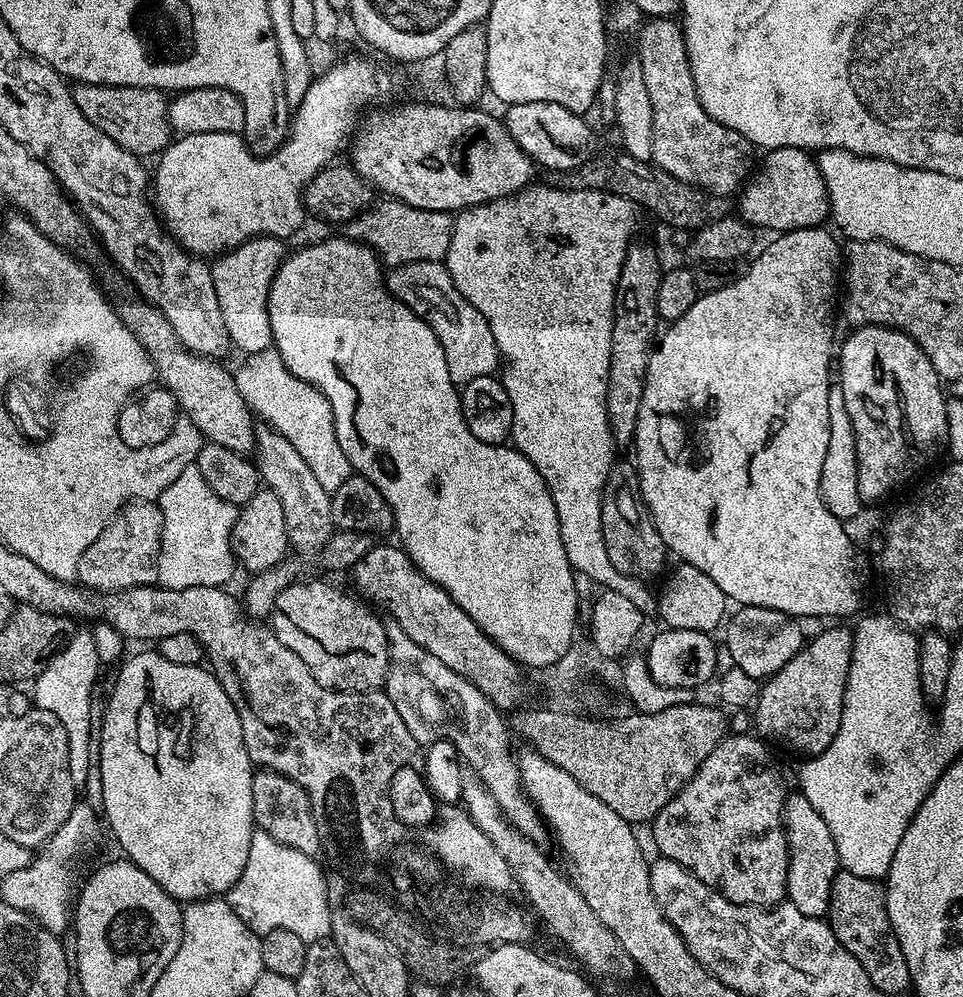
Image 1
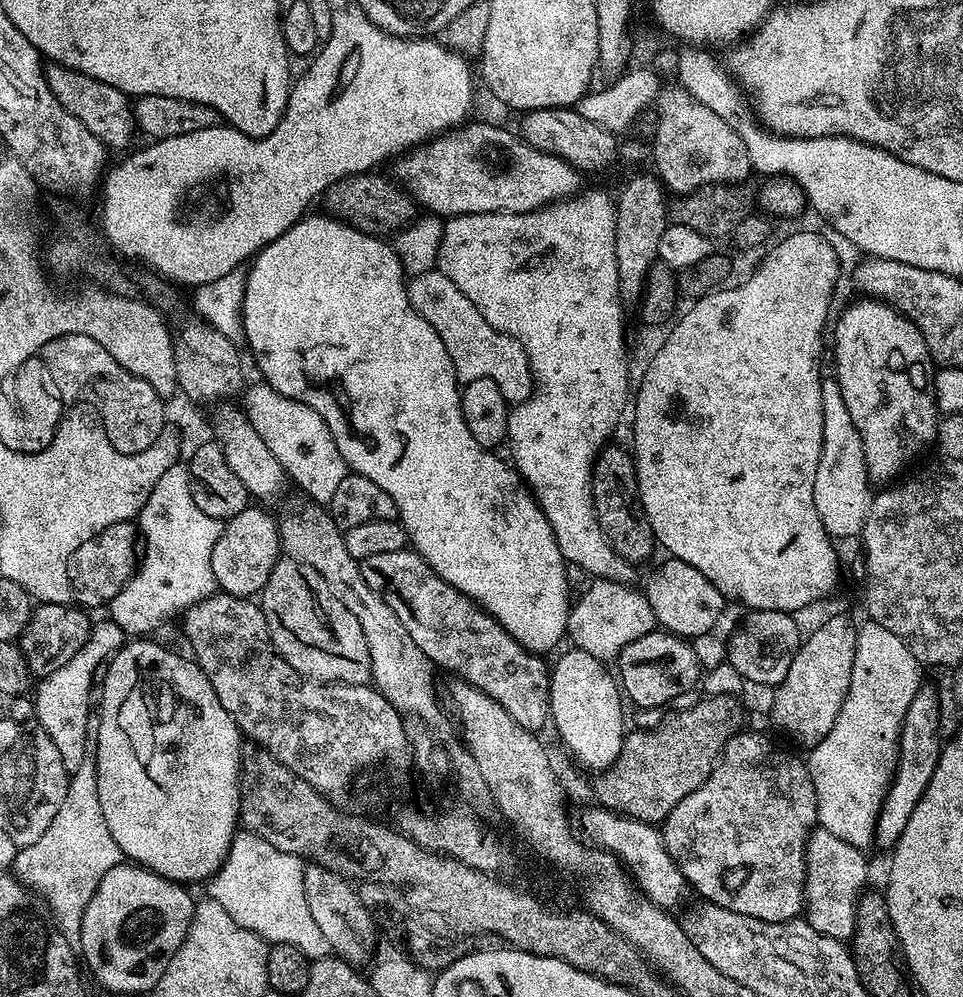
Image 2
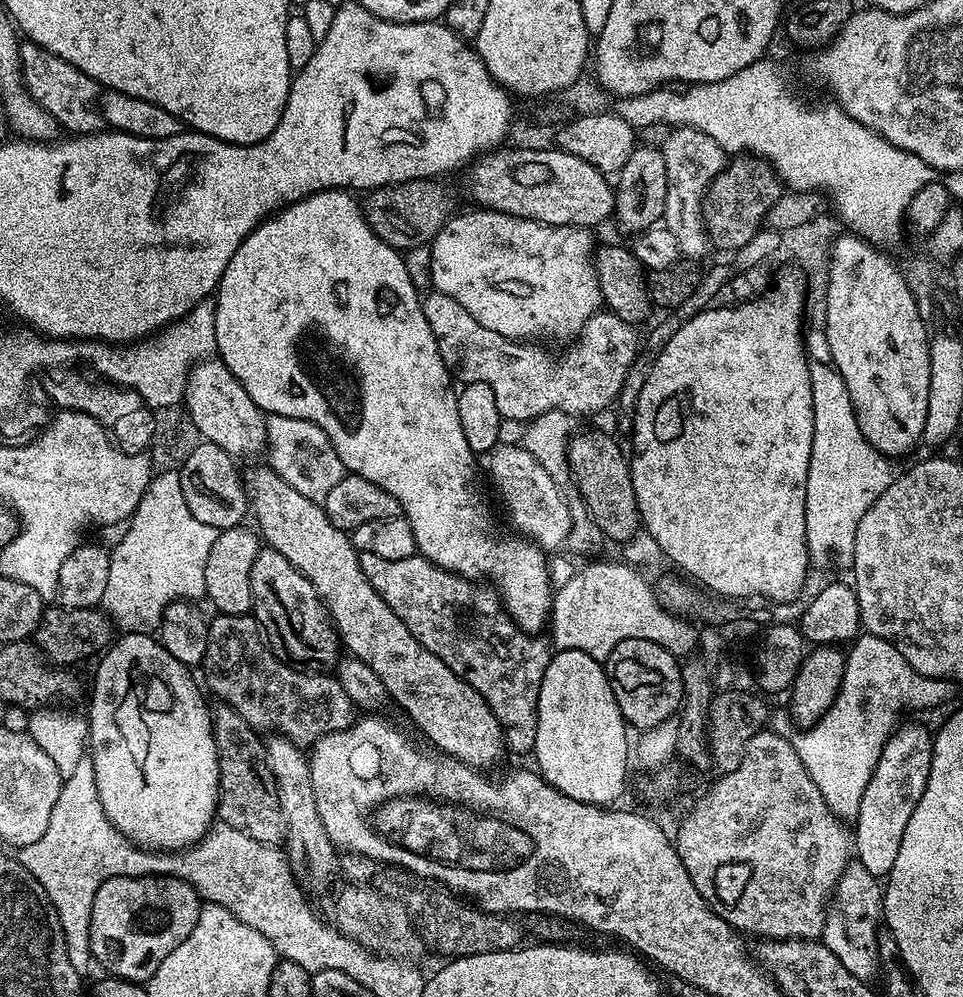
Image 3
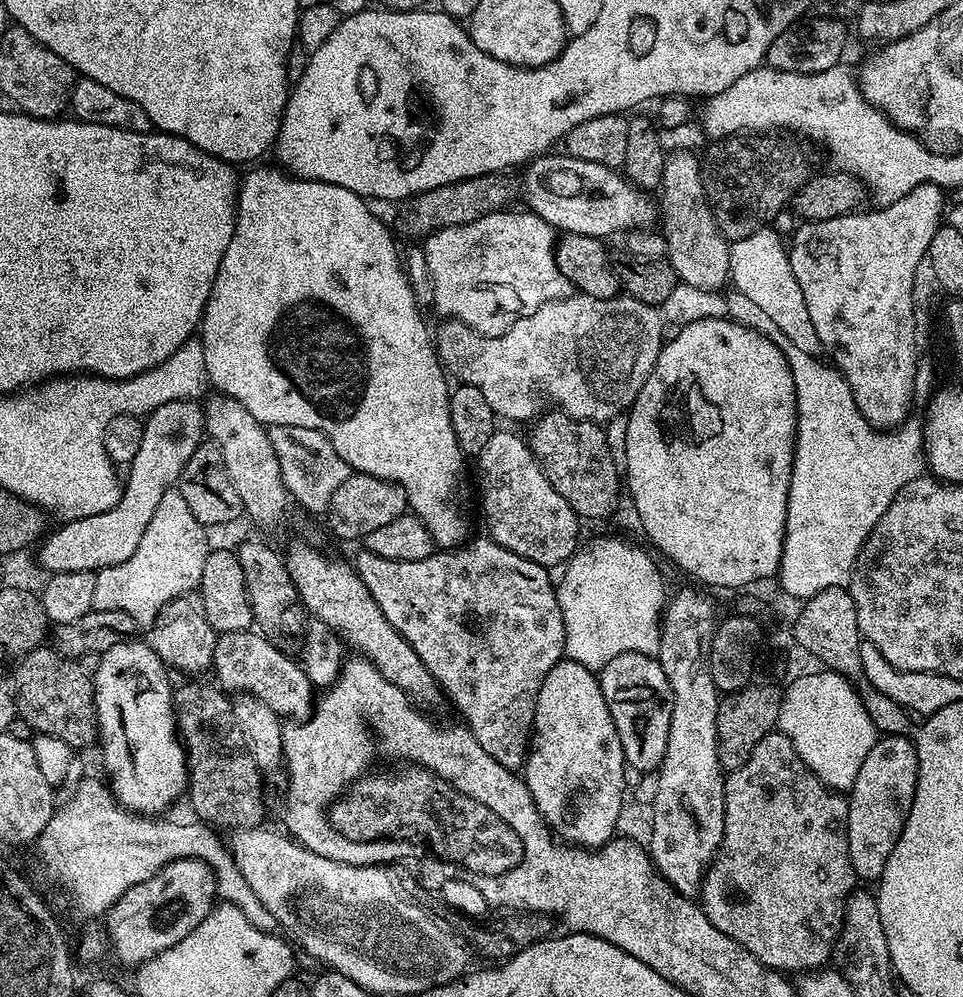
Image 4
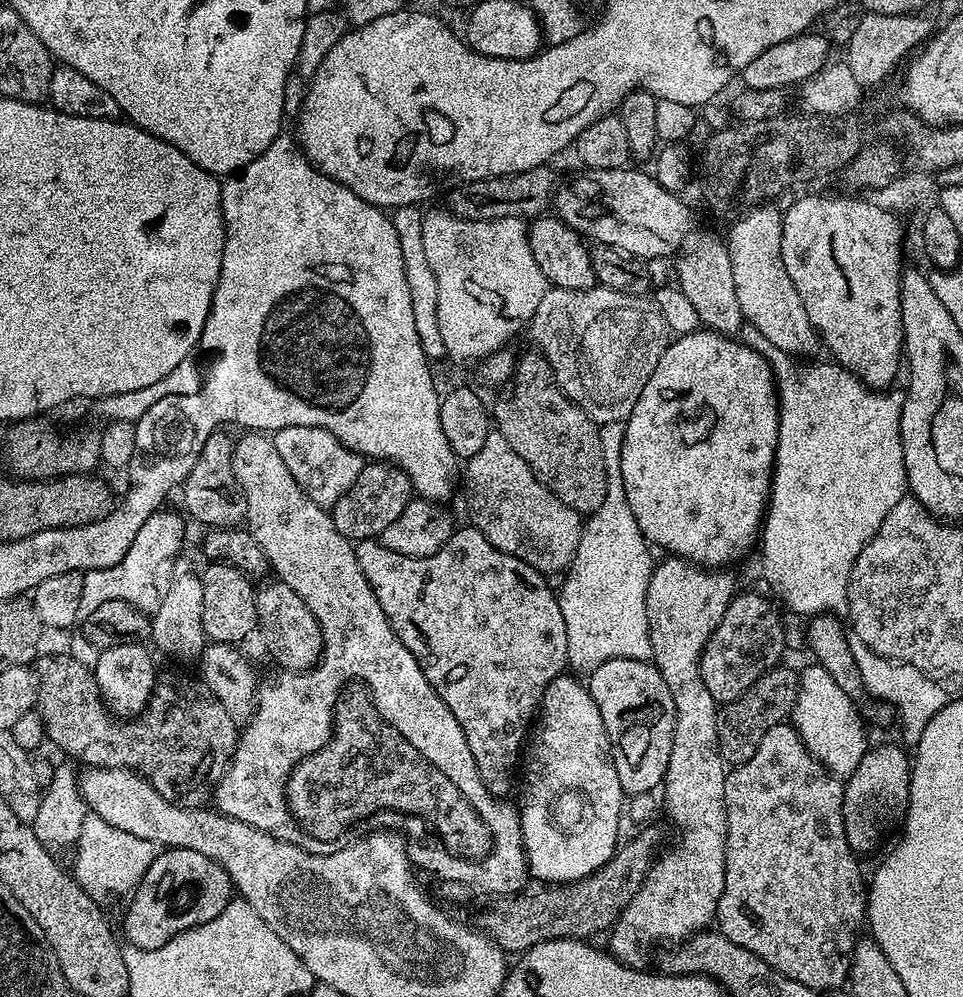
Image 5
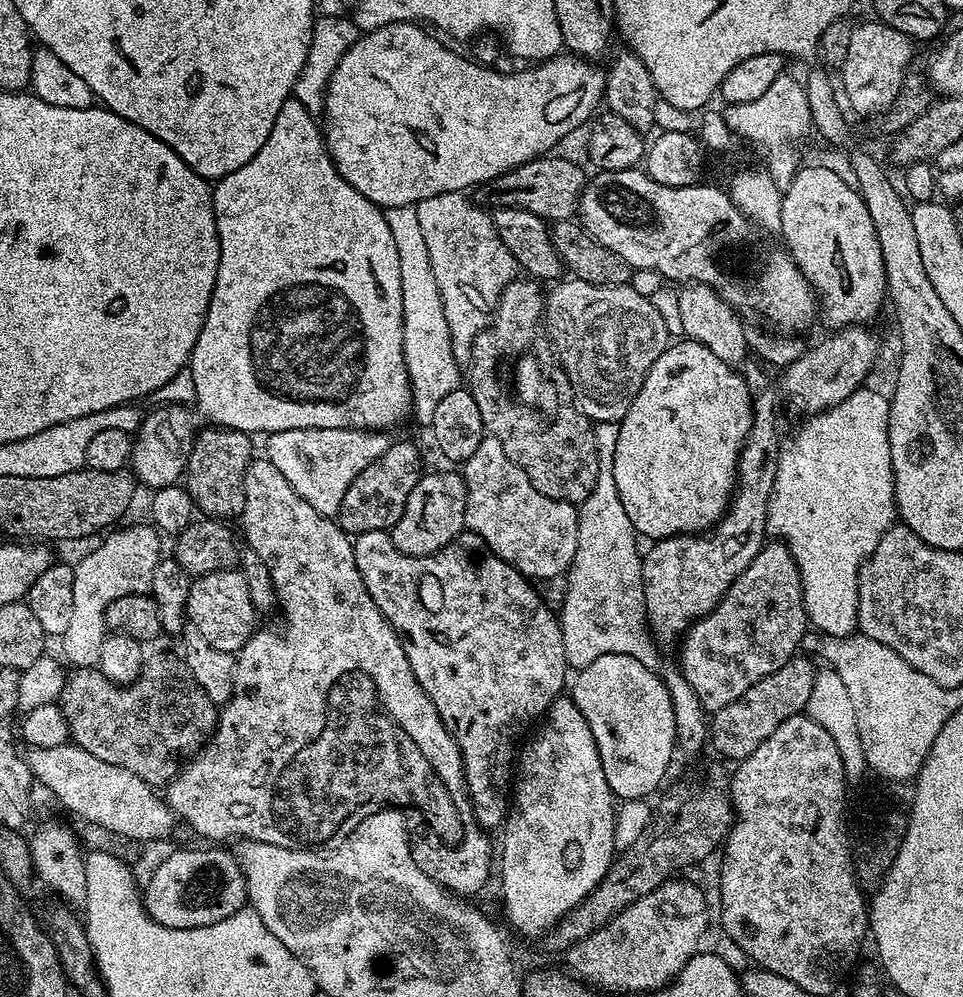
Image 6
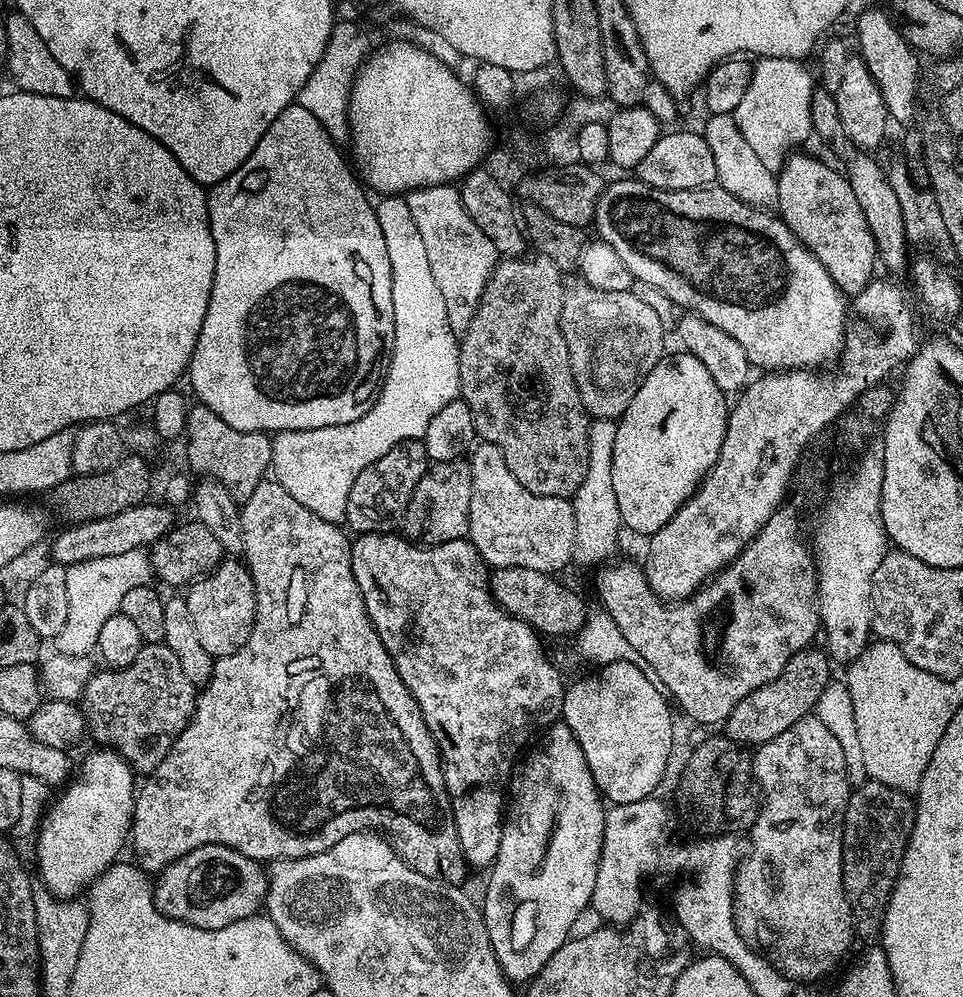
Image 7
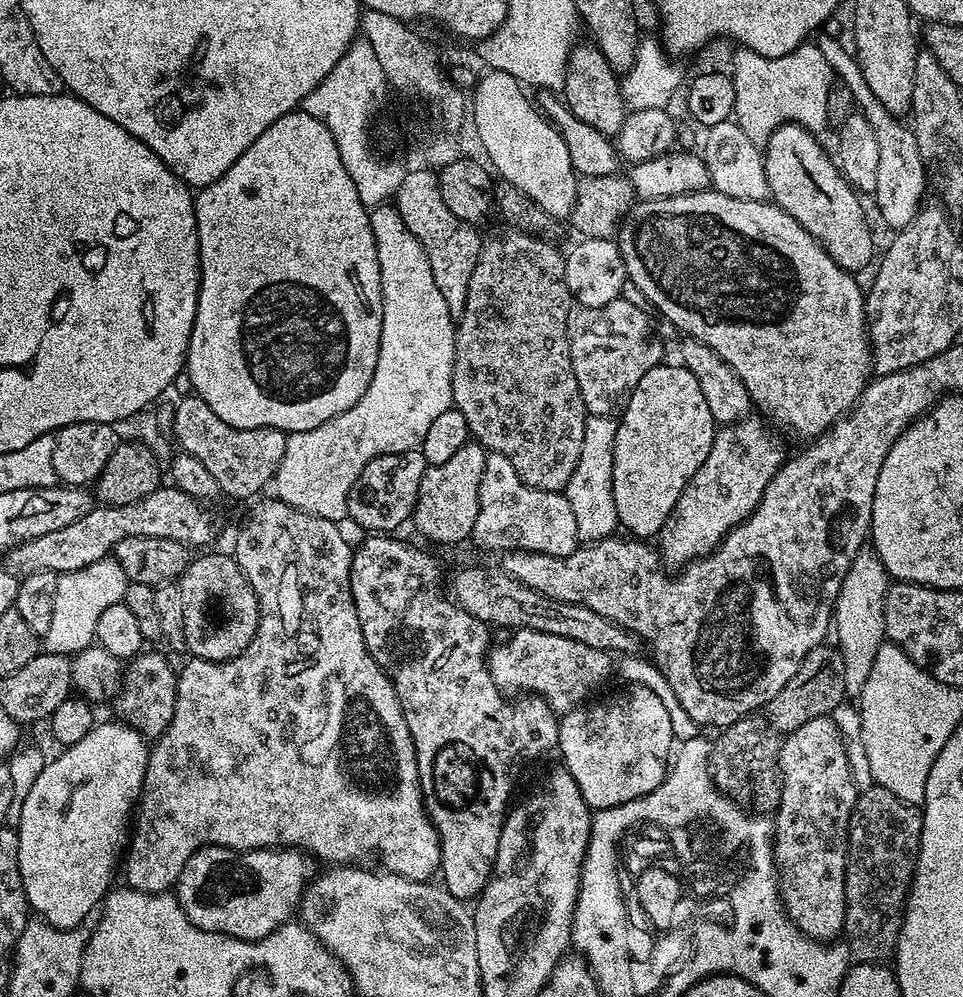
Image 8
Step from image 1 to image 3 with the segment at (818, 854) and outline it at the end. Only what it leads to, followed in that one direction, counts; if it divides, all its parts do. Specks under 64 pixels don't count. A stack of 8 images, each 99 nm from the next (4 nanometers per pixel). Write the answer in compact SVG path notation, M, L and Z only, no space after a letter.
M857 860L849 861L844 868L825 911L821 943L830 950L838 962L859 980L871 981L879 973L880 923L883 917L883 887L876 877Z

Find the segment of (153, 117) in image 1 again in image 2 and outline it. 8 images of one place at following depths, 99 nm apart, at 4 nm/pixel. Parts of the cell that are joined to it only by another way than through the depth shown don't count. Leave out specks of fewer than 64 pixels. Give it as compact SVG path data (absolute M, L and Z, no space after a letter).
M55 62L49 63L45 67L44 77L50 86L50 94L54 94L54 98L58 98L58 102L62 102L62 106L66 106L66 110L70 110L70 114L74 114L74 118L78 118L78 122L82 122L82 126L86 126L86 130L90 130L90 134L94 134L94 138L101 140L109 149L124 148L131 142L132 135L137 135L134 104L122 90L118 90L114 86L106 86L106 82L98 82L98 78L90 78L90 74L70 70Z

